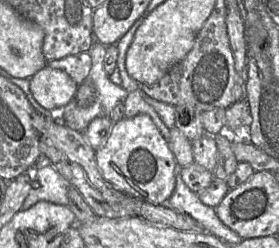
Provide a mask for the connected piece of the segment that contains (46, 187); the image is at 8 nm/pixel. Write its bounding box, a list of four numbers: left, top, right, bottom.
[21,164,69,210]

